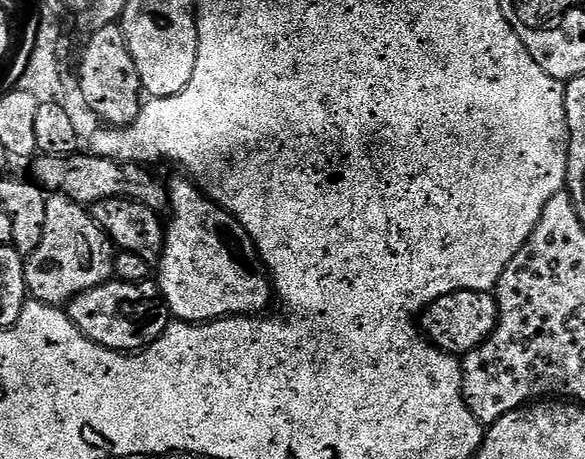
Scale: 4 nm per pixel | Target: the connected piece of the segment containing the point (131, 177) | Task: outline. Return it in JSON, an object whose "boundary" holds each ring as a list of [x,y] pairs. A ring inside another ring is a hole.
{"boundary":[[[87,152],[69,154],[67,158],[40,156],[32,164],[33,176],[31,175],[31,177],[34,179],[35,185],[48,192],[62,193],[85,208],[91,208],[97,202],[105,202],[107,198],[127,196],[132,201],[140,202],[154,211],[164,212],[168,210],[168,192],[165,183],[151,178],[143,170],[143,165],[132,164],[125,169],[119,162],[109,158],[99,158]]]}

